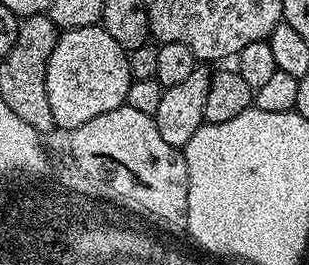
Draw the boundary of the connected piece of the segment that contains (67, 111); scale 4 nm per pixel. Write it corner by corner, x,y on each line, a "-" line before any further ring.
102,24
93,27
77,27
64,29
59,34
57,43
53,47
53,55
49,55
45,87
49,91
49,108
53,110
53,119
61,130
73,131
81,127
81,123
89,123
89,119
97,119
97,115
105,115
105,111
113,111
121,107
127,100
127,92
133,80
127,62
128,50
122,49
105,31

